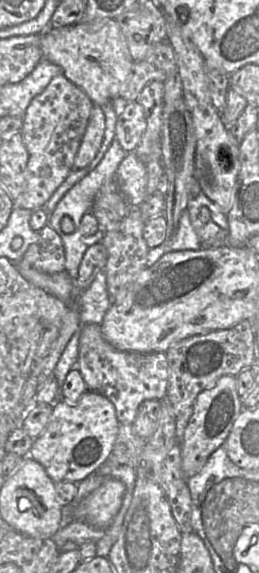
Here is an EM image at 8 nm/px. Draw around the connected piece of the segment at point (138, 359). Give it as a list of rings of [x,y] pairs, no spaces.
[[[90,323],[82,329],[75,368],[81,373],[89,391],[104,396],[114,405],[120,425],[131,425],[139,406],[144,401],[161,401],[166,396],[169,366],[165,353],[133,353],[118,350],[105,339],[99,324]]]

